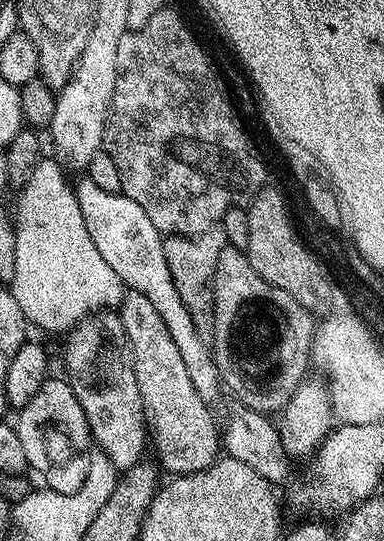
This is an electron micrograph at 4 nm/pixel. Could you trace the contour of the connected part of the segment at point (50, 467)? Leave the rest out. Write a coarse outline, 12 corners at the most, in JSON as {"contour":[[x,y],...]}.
{"contour":[[66,379],[22,405],[25,458],[50,491],[81,490],[93,441]]}

